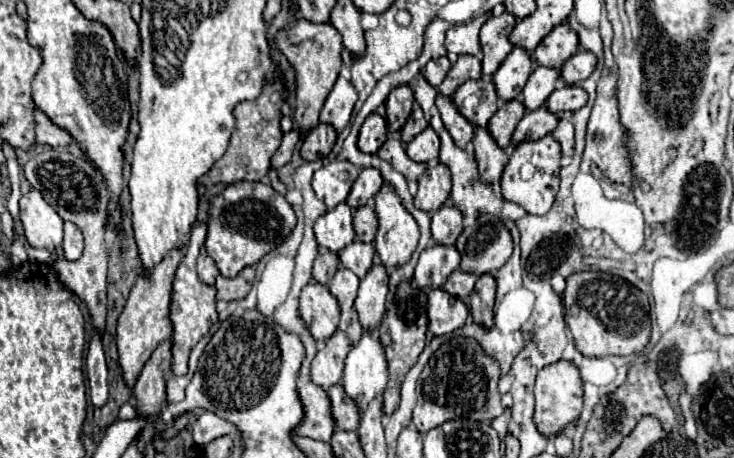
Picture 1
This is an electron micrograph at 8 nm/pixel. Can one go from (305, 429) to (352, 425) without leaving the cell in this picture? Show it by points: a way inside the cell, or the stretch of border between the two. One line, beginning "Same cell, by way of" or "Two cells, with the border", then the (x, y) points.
Two cells, with the border (327, 390), (328, 397), (331, 401), (332, 413), (335, 414), (335, 422), (337, 428)

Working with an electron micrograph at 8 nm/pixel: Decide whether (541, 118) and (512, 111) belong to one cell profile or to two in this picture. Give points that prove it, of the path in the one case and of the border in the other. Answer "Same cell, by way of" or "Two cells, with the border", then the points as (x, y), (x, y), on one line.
Two cells, with the border (511, 147), (514, 131), (516, 130), (518, 123), (522, 120), (522, 117), (526, 114), (527, 110)

